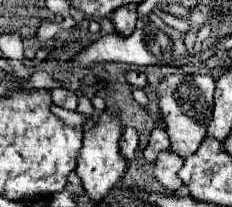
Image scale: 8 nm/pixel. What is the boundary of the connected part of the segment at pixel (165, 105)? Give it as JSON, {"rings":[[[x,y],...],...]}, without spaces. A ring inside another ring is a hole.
{"rings":[[[175,72],[175,74],[161,78],[157,86],[159,114],[165,124],[165,132],[169,134],[171,150],[179,154],[181,158],[187,158],[189,154],[193,154],[207,134],[207,124],[213,112],[213,92],[215,92],[215,80],[211,74],[187,76],[183,72]]]}

